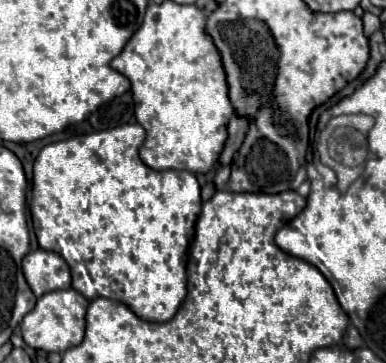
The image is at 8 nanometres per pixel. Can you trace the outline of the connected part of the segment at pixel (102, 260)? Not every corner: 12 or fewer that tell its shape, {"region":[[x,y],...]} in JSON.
{"region":[[124,124],[44,146],[30,215],[88,300],[166,322],[202,202]]}

